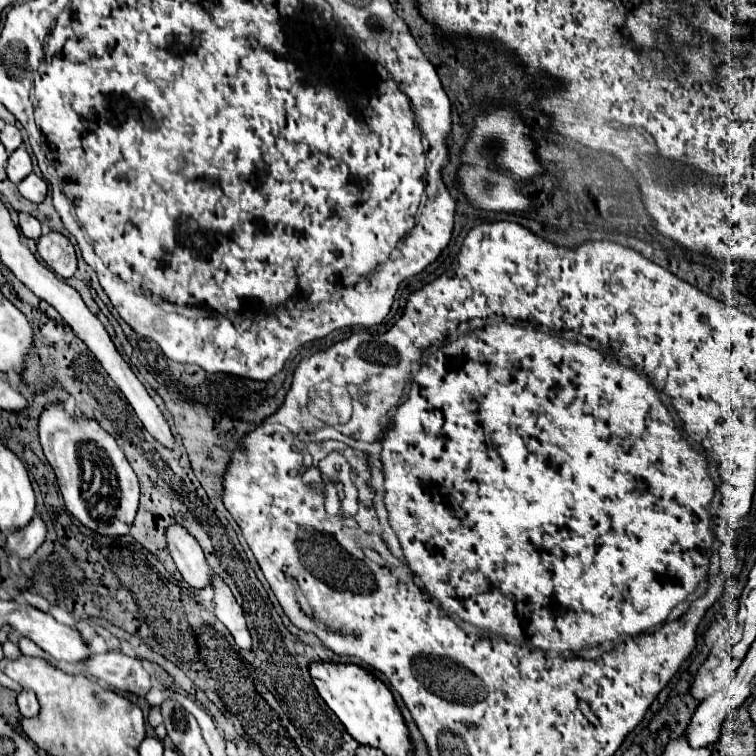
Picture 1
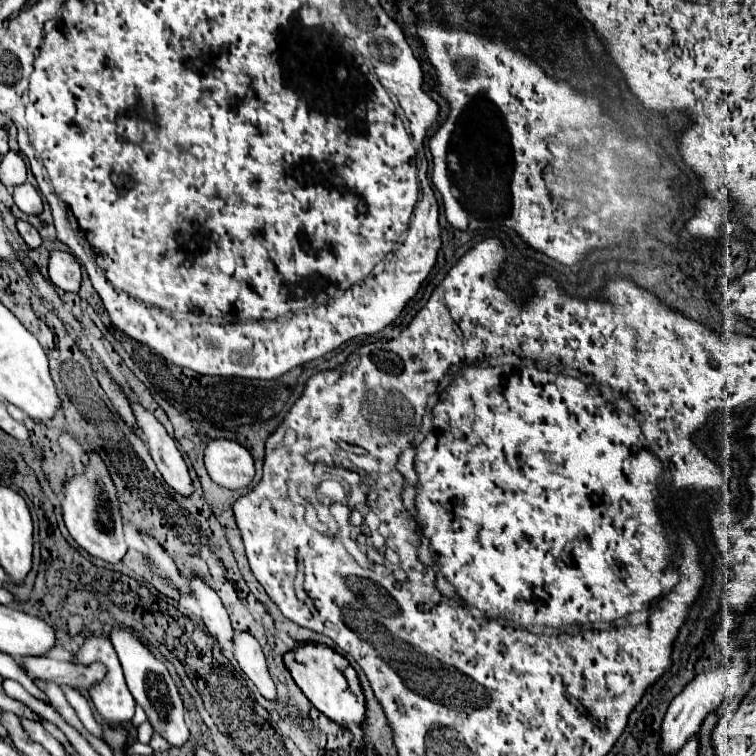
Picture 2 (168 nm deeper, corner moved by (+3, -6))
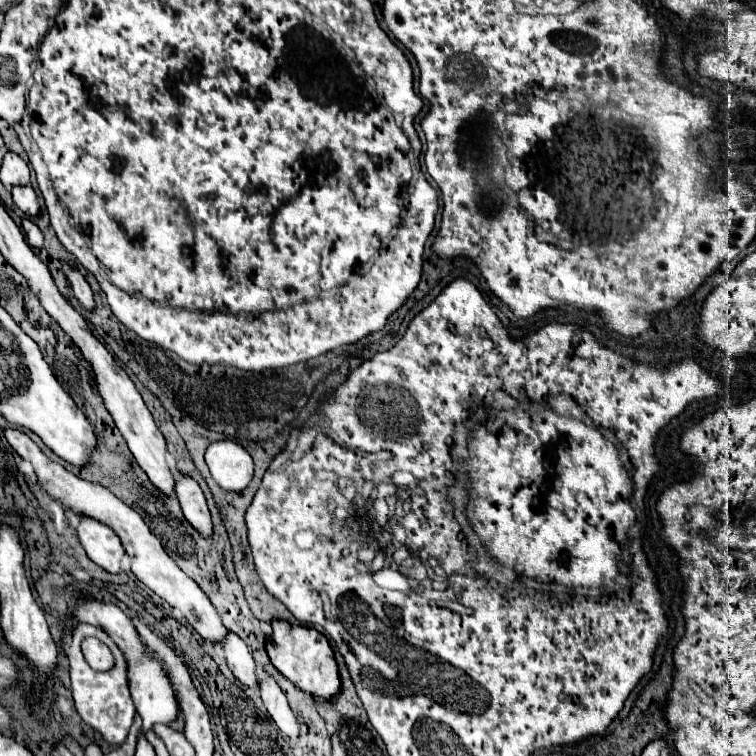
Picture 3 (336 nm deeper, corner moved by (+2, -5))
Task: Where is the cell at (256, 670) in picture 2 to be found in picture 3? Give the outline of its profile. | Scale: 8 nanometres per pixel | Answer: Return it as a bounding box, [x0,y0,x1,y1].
[258,678,298,738]

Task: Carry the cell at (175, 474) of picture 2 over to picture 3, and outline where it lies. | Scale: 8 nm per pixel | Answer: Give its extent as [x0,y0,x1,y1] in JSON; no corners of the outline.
[174,470,212,538]

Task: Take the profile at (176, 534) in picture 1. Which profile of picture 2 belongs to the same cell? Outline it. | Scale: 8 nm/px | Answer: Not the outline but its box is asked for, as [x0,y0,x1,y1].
[189,577,233,647]

